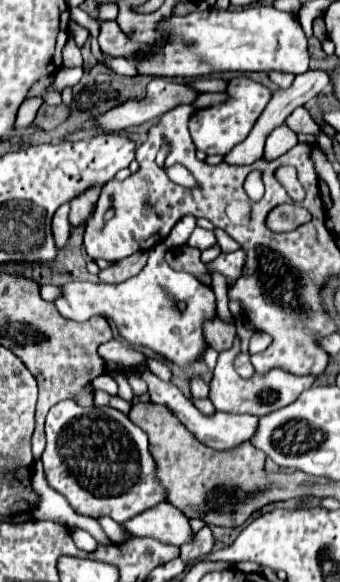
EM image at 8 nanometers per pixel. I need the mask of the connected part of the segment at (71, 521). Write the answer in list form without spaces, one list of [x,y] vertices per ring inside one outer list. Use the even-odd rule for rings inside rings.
[[[35,462],[35,466],[33,466],[31,484],[33,484],[33,490],[39,494],[39,502],[31,512],[35,520],[55,520],[55,522],[65,524],[67,528],[82,528],[89,532],[98,543],[110,543],[109,538],[95,519],[89,516],[79,516],[77,512],[73,512],[73,508],[65,502],[65,498],[61,498],[47,484],[41,462]]]

